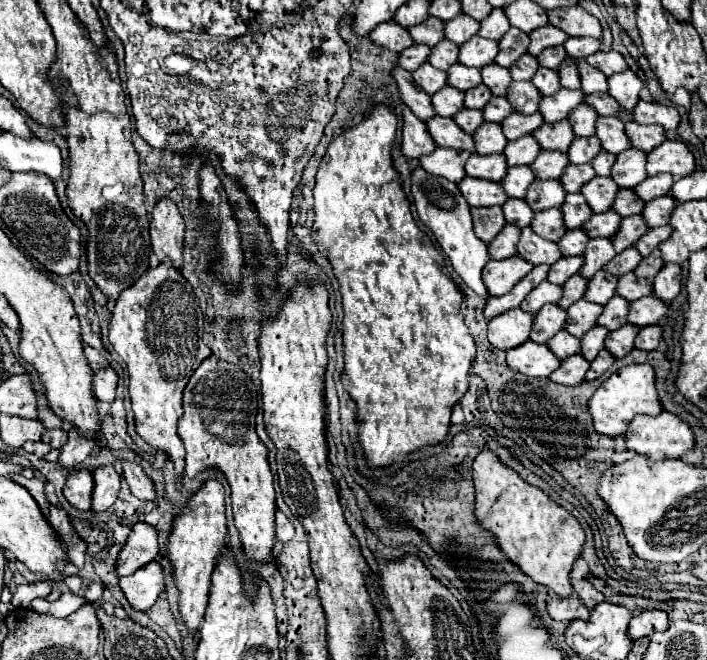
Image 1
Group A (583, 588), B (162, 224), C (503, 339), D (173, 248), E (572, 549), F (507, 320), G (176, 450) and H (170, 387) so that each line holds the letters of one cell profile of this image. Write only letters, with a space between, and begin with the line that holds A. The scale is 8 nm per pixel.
A
B D
C F
E
G H

